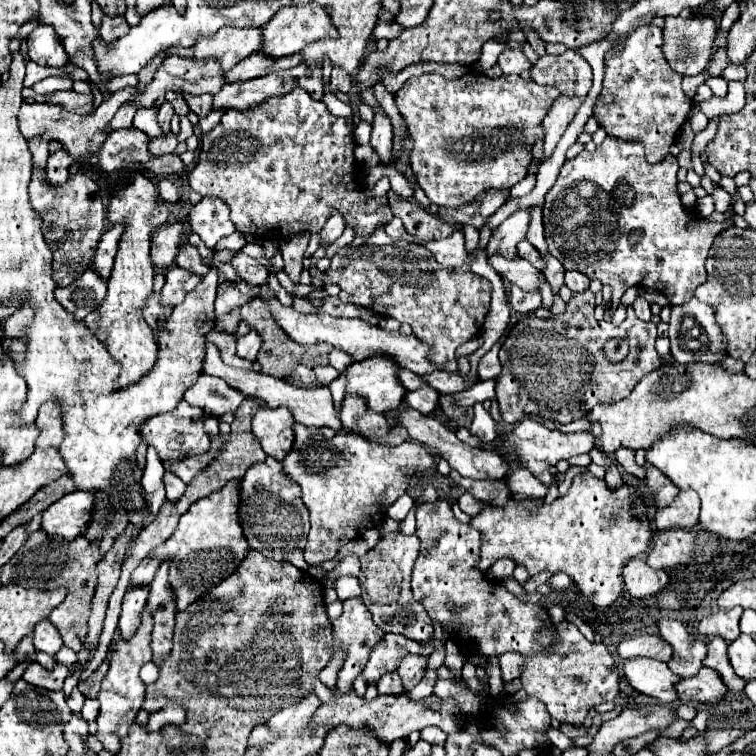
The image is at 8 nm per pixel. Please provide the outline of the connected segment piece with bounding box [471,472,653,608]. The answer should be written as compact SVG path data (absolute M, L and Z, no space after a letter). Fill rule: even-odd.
M583 472L573 478L569 492L563 498L557 498L553 504L547 504L543 500L525 500L525 502L515 504L513 500L509 500L509 504L503 510L495 508L495 506L487 506L481 514L471 518L471 526L479 528L481 538L483 538L481 556L479 556L479 570L481 572L489 570L489 566L497 558L503 558L503 556L511 556L517 564L523 564L531 576L535 576L543 570L549 570L551 574L561 570L567 576L571 576L571 580L579 586L583 596L587 596L595 606L607 608L623 592L623 576L621 576L623 566L631 558L645 554L649 550L651 540L653 540L653 528L647 518L647 512L637 514L637 510L633 508L635 498L643 498L643 494L639 494L637 488L623 484L621 488L611 490L605 484L605 480L595 478L591 472ZM531 505L539 507L539 516L529 514L528 510Z

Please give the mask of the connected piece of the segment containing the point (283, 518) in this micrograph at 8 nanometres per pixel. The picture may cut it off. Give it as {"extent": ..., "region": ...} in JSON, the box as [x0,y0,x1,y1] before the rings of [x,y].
{"extent":[239,458,309,570],"region":[[[267,458],[265,462],[249,468],[249,472],[243,476],[239,518],[245,538],[253,550],[263,552],[263,556],[277,562],[289,562],[301,570],[309,568],[309,564],[303,560],[303,548],[309,534],[309,510],[301,500],[301,488],[289,476],[285,476],[279,460]]]}

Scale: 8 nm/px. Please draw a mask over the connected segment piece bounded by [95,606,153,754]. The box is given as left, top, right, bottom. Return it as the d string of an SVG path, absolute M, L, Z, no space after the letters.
M145 606L141 612L141 624L137 632L125 640L125 638L115 638L113 644L113 654L109 662L109 672L101 680L101 690L97 694L97 700L101 702L101 712L97 716L97 726L99 732L95 734L101 742L103 748L109 750L111 754L117 754L121 748L121 738L127 736L129 726L135 722L137 712L141 710L143 698L145 698L145 684L139 678L139 668L147 662L151 662L151 630L153 630L153 616L149 608Z

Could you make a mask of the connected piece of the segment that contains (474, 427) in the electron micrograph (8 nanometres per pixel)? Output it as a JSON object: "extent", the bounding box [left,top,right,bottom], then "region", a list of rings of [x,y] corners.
{"extent":[469,404,497,442],"region":[[[475,404],[475,418],[469,426],[469,432],[479,438],[481,442],[493,442],[497,438],[497,426],[493,422],[493,418],[489,416],[489,412],[483,408],[483,404]]]}

